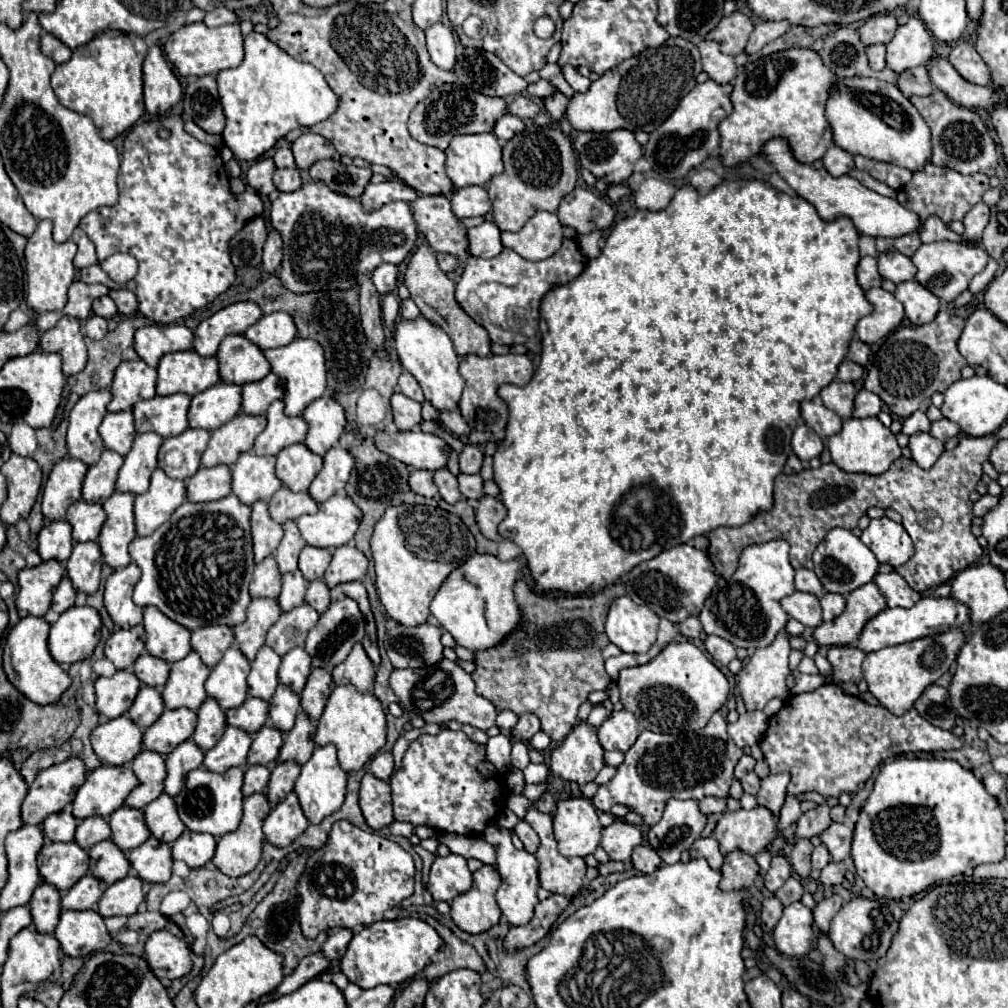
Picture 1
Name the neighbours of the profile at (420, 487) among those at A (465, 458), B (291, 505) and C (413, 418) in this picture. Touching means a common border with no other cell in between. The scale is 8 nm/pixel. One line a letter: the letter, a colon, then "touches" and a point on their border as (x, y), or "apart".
A: apart
B: apart
C: apart

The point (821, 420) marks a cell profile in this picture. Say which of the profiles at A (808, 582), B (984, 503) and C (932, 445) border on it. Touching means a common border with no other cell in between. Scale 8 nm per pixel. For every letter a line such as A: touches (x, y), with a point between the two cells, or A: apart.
A: apart
B: apart
C: apart

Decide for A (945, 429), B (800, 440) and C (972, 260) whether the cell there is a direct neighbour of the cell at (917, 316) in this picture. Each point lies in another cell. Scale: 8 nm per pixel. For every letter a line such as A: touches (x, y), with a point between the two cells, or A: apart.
A: apart
B: apart
C: touches (929, 290)

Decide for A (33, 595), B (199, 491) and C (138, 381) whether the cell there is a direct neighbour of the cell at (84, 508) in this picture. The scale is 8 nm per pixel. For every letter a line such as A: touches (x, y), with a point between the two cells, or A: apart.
A: apart
B: apart
C: apart

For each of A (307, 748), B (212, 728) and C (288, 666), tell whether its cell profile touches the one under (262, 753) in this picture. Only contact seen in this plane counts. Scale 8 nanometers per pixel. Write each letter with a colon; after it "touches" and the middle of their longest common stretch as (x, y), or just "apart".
A: touches (279, 748)
B: apart
C: apart

